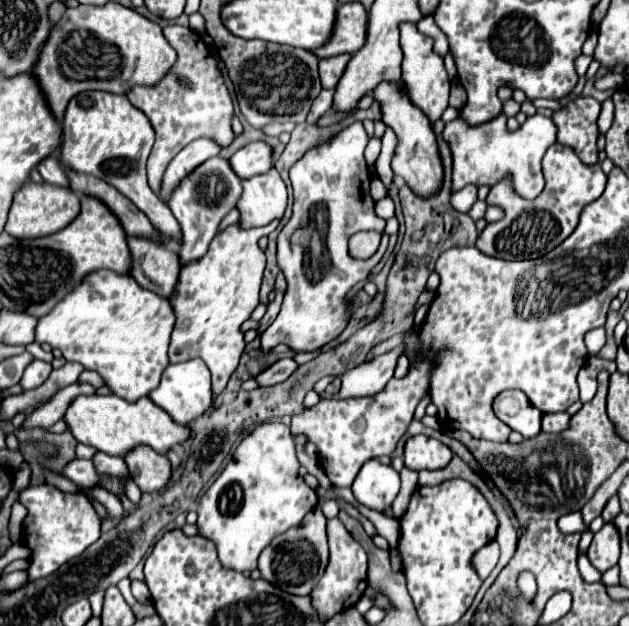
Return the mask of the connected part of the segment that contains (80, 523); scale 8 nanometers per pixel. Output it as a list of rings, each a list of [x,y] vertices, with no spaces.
[[[39,485],[25,489],[19,501],[27,507],[27,517],[23,521],[23,537],[21,537],[21,543],[31,551],[27,583],[47,577],[69,559],[79,557],[101,535],[101,519],[85,495],[63,493],[53,485]]]

